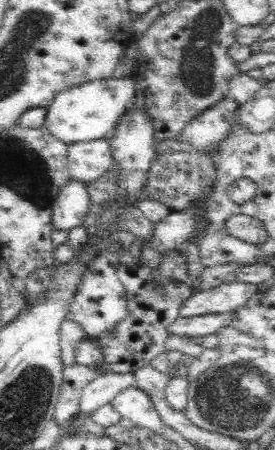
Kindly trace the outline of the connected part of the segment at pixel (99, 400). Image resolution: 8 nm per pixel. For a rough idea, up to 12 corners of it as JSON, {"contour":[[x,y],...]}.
{"contour":[[130,372],[99,374],[82,390],[79,411],[93,412],[134,385]]}

